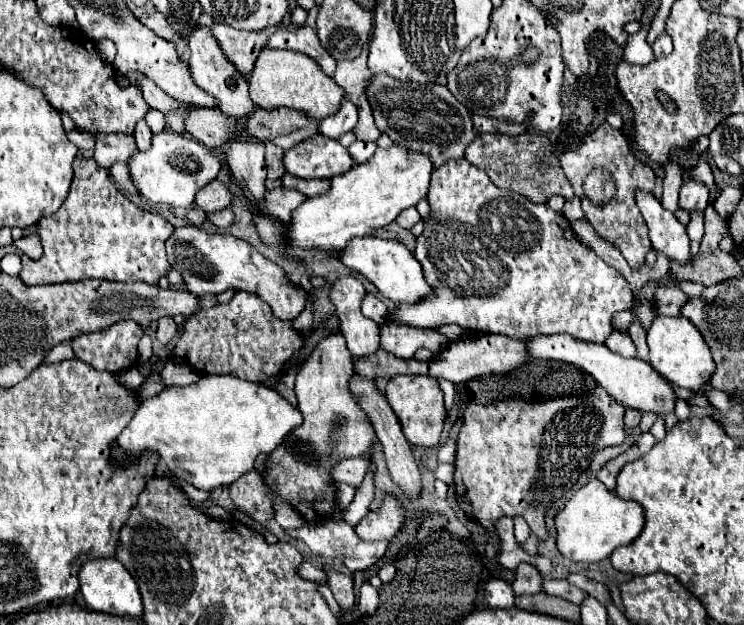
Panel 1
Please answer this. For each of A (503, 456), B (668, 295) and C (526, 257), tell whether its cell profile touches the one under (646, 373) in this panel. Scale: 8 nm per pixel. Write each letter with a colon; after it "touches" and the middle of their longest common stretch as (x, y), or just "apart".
A: touches (612, 396)
B: apart
C: touches (570, 335)

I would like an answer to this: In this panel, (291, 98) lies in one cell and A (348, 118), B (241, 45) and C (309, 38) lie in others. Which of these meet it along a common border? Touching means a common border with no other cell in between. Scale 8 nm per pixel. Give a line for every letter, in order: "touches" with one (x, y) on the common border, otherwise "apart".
A: touches (335, 111)
B: touches (255, 61)
C: touches (306, 55)

